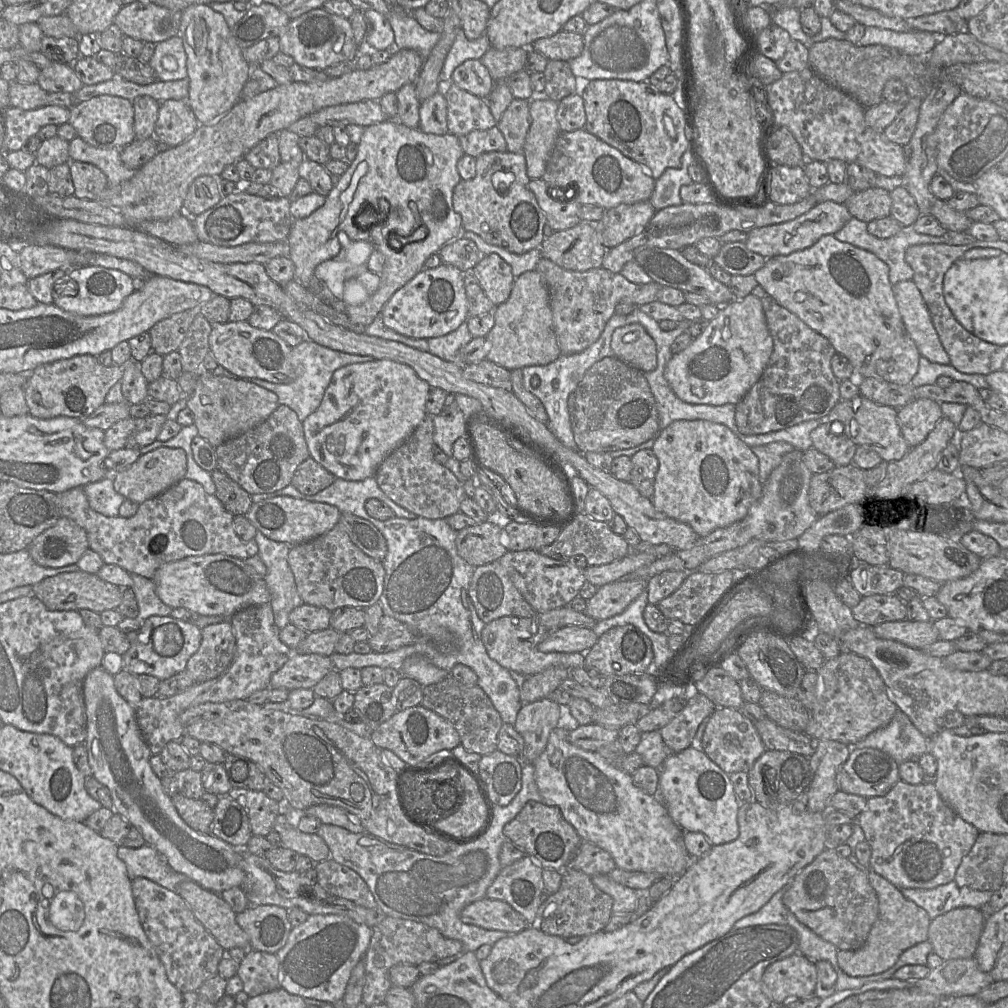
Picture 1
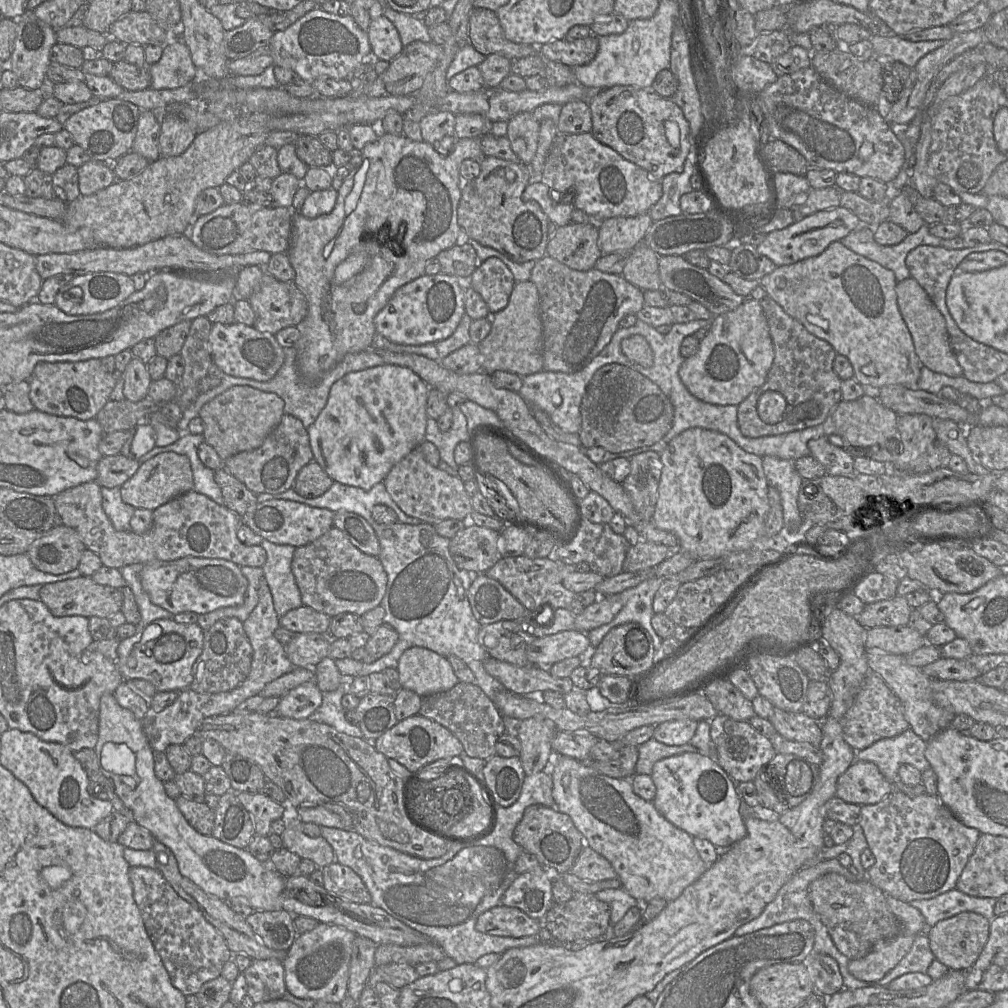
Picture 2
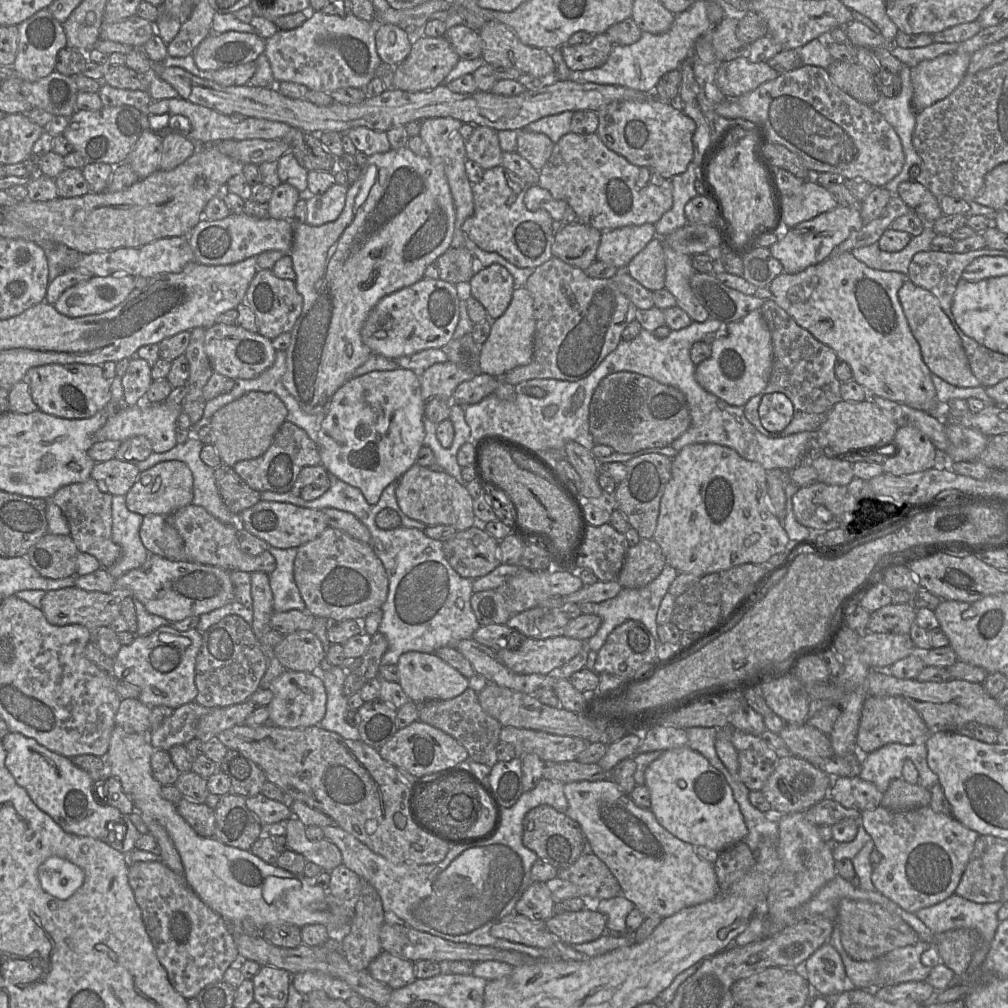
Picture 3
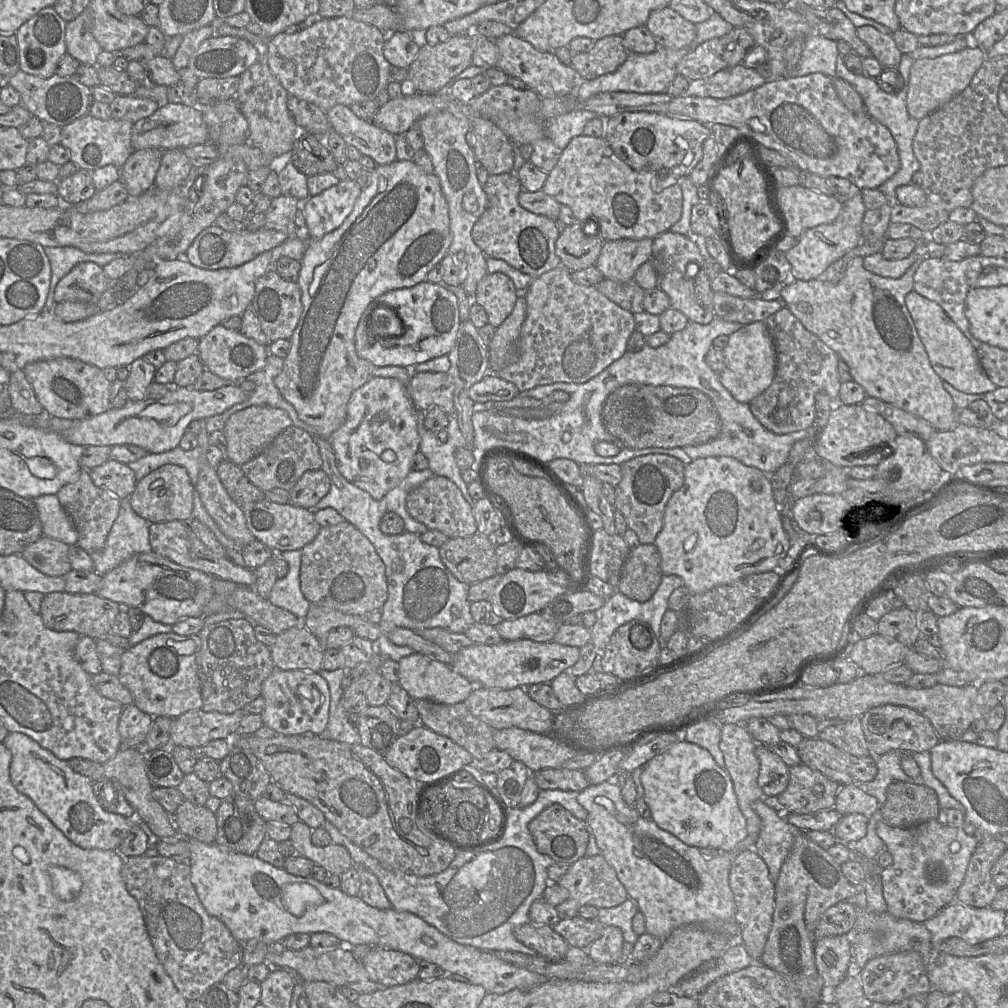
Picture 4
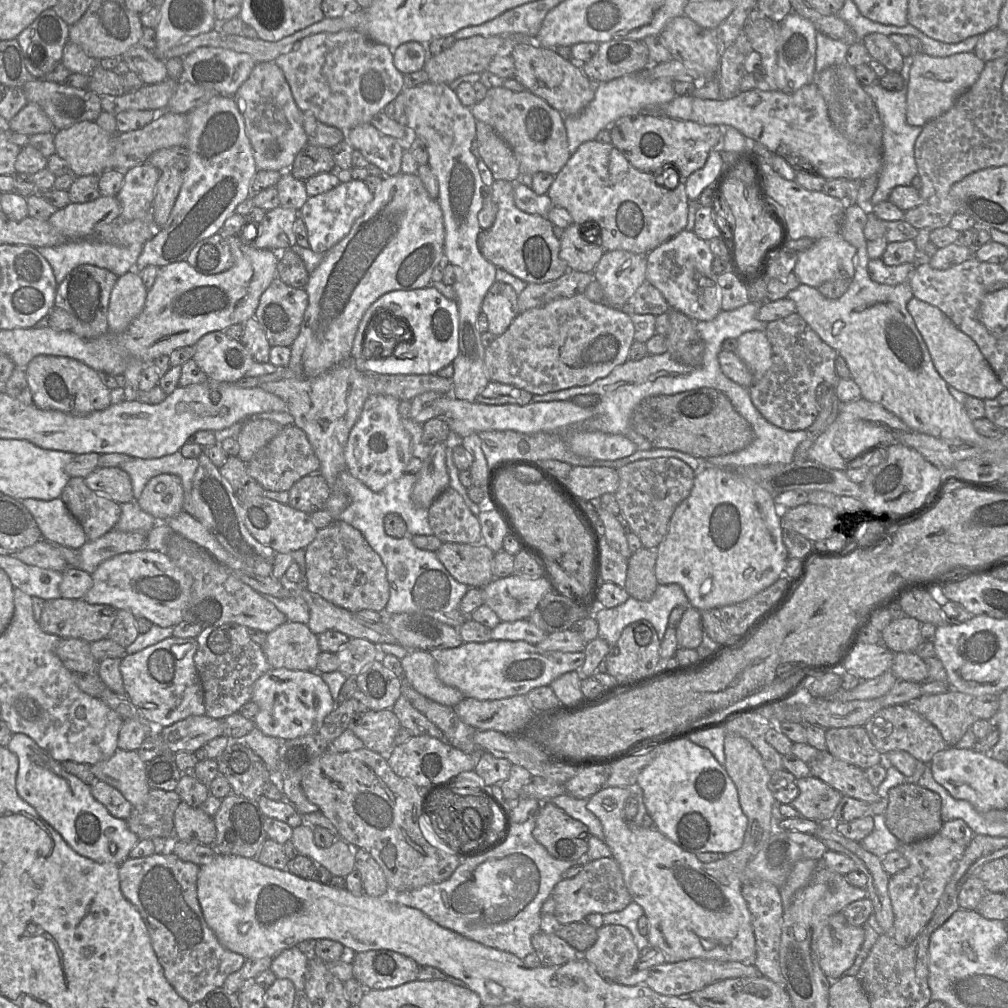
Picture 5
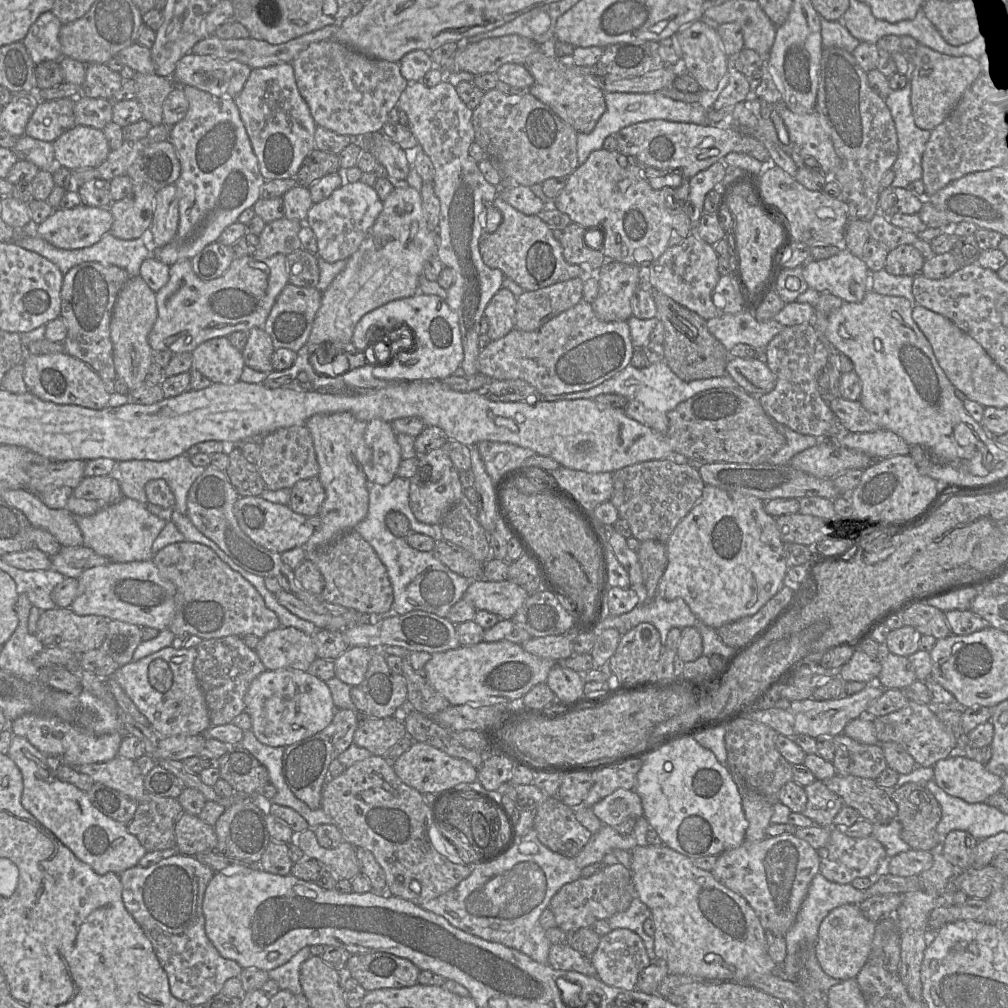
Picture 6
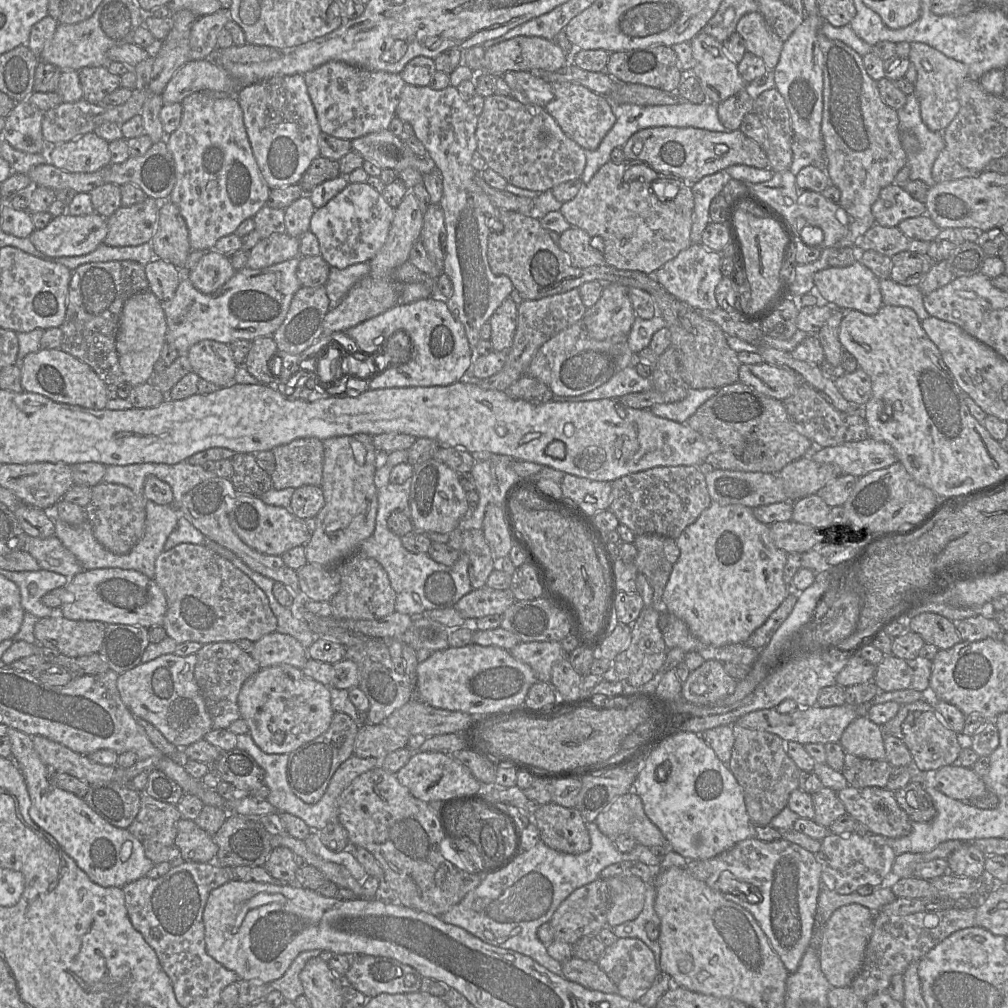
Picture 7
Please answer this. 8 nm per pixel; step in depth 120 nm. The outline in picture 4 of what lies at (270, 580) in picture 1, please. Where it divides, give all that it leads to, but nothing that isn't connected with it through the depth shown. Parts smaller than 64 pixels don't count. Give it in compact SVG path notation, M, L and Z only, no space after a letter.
M301 550L284 551L281 552L281 558L288 563L289 570L285 577L276 580L268 601L293 613L303 621L310 608L310 602L300 589L302 552Z

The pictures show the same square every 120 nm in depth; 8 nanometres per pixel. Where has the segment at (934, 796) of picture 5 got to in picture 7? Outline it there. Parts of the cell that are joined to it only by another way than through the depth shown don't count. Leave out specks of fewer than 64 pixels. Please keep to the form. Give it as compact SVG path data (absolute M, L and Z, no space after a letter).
M909 782L903 788L896 790L894 796L911 821L925 823L936 816L931 796L919 783Z

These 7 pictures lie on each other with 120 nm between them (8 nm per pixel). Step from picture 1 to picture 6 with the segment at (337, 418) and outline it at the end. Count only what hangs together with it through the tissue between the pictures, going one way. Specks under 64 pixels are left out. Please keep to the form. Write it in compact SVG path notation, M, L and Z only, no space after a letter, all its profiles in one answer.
M381 419L367 423L356 459L371 483L387 485L397 476L402 457L391 423Z

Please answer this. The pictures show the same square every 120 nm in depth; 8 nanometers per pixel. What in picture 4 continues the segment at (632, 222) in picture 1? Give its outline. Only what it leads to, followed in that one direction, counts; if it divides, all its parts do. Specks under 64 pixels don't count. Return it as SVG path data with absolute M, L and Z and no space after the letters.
M651 238L605 241L595 266L606 279L631 280L639 266L651 260L652 246Z

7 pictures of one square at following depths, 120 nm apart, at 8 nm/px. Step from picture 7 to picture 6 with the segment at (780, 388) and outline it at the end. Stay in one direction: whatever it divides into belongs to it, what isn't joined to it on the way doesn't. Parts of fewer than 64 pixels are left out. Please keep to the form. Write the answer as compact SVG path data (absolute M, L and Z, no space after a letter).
M731 357L726 372L742 389L756 397L771 392L776 385L776 376L763 359Z

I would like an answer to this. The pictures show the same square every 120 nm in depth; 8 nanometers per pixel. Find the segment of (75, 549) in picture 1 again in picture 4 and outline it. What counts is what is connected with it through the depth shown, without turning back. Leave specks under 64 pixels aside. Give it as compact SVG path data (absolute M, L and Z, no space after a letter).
M43 535L29 545L21 555L41 573L63 577L72 570L68 556L69 548L67 544Z

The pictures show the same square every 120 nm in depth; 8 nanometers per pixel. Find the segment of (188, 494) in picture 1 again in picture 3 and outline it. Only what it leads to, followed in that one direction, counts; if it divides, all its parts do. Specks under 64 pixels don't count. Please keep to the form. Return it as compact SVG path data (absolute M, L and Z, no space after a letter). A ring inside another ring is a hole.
M93 478L82 483L74 483L61 487L50 499L66 517L70 528L70 536L79 552L94 556L103 568L114 565L122 556L122 550L112 539L112 498L104 492ZM190 504L171 515L173 526L181 536L187 561L220 567L229 572L264 572L270 574L276 568L276 560L268 551L252 556L244 553L238 545L239 524L225 524L211 515L203 507Z

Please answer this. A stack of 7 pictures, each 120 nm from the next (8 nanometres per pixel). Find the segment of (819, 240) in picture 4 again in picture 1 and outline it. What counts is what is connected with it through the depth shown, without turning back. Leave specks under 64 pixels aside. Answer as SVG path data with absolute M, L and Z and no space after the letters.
M832 201L818 203L806 214L781 224L756 228L747 234L745 246L752 252L764 258L786 256L814 245L822 236L834 235L841 230L851 219L852 215L845 204Z

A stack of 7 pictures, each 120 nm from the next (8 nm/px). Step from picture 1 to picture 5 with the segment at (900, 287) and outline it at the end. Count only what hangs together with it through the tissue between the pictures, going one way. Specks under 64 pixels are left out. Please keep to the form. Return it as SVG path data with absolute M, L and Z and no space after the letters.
M912 297L907 309L927 345L936 370L947 384L970 397L982 400L994 399L1006 389L975 341L958 329L939 308Z

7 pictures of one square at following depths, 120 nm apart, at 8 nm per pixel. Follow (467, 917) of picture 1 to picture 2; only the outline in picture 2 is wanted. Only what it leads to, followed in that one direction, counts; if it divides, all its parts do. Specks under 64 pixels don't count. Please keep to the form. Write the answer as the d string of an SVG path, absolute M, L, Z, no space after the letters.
M500 904L479 915L475 927L489 935L520 938L537 935L541 921L529 917L516 907Z

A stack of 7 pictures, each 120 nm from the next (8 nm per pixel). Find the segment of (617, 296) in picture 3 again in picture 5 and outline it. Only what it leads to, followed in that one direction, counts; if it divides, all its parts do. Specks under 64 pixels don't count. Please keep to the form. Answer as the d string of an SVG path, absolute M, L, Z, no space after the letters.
M583 293L558 298L537 308L520 312L507 330L485 349L485 367L490 381L516 386L532 395L544 395L575 386L590 385L608 376L611 371L629 359L634 342L634 325L630 311L593 302Z

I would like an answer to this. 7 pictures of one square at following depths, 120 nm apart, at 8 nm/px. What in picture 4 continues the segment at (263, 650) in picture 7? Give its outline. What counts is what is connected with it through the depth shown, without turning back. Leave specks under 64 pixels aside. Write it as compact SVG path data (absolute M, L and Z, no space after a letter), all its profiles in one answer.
M301 623L278 635L269 647L275 669L319 672L326 648Z

